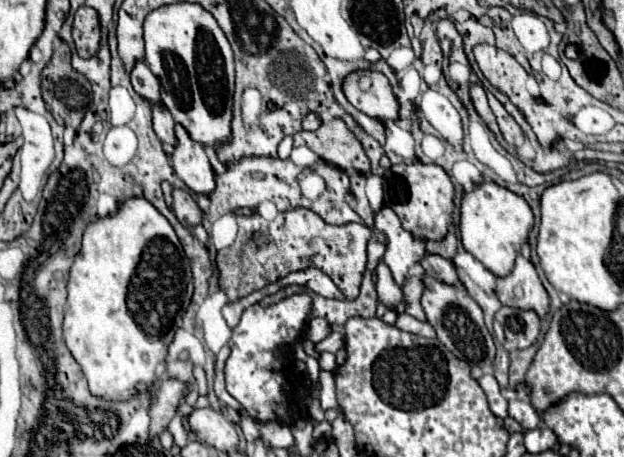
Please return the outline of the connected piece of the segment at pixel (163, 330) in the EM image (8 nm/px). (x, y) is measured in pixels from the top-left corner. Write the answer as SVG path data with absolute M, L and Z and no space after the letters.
M128 198L126 202L122 202L118 206L118 210L114 214L90 222L84 230L84 236L82 236L82 248L74 258L74 266L70 268L68 306L66 306L66 316L64 316L64 342L66 342L68 350L72 352L74 360L82 366L84 376L86 376L88 386L90 386L90 392L94 396L100 396L106 400L124 400L124 398L130 398L134 394L134 388L138 382L152 386L158 380L156 368L166 358L166 348L174 338L174 330L178 326L182 326L182 316L190 304L190 298L192 298L192 272L190 272L188 258L182 250L182 244L180 244L174 228L170 226L170 222L150 202L146 202L146 198Z

